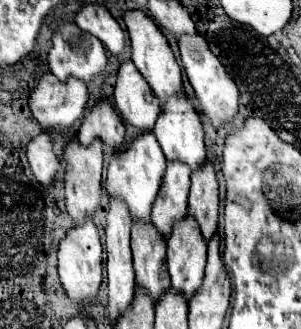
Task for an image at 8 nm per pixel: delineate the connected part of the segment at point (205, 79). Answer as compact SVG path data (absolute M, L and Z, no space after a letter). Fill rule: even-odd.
M197 32L191 36L181 36L177 42L179 42L179 52L181 52L181 64L189 76L191 86L195 88L197 100L199 100L205 116L211 120L211 124L215 128L231 122L237 114L239 90L235 88L235 80L231 80L231 76L227 74L227 68L223 68L219 58L211 52L207 40L203 40L203 34Z

